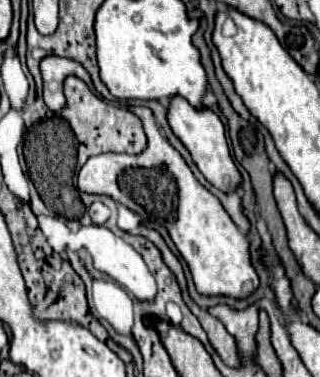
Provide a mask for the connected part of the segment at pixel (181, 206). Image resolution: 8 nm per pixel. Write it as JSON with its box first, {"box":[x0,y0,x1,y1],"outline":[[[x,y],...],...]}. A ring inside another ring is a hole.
{"box":[77,107,259,299],"outline":[[[135,107],[133,111],[143,121],[147,149],[139,155],[101,153],[89,157],[77,175],[79,191],[107,195],[151,223],[165,223],[165,229],[181,257],[187,261],[195,287],[201,295],[229,295],[237,299],[249,297],[257,289],[259,279],[249,261],[247,237],[225,213],[219,199],[195,179],[179,151],[173,149],[161,135],[153,113],[147,107]]]}

